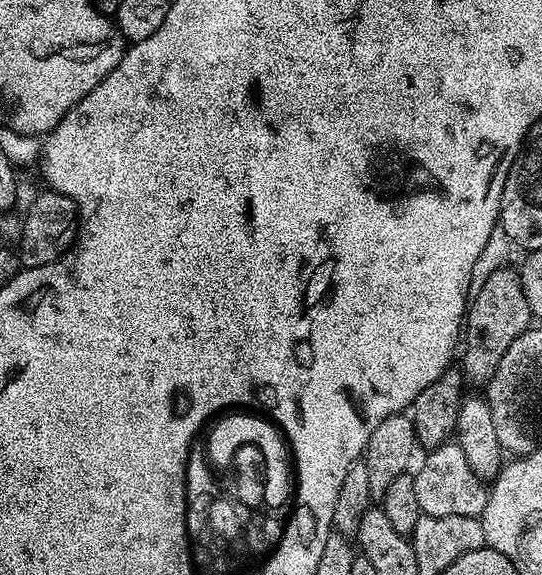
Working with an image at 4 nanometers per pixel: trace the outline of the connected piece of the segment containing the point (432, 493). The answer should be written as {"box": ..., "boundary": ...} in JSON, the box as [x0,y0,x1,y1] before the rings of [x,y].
{"box":[413,441,490,517],"boundary":[[[447,441],[427,455],[430,456],[423,461],[422,468],[413,472],[416,497],[420,500],[422,514],[432,517],[481,516],[490,497],[488,483],[474,472],[472,465],[468,465],[464,449],[460,449],[457,442]]]}

